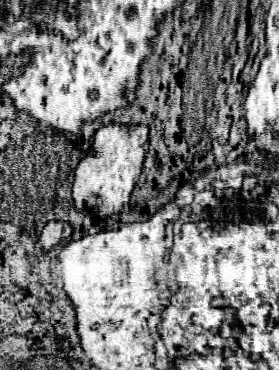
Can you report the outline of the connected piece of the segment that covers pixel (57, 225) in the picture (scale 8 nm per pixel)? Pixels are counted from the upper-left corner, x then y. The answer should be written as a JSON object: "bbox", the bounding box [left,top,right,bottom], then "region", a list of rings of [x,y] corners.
{"bbox":[40,222,72,250],"region":[[[48,222],[40,234],[40,246],[42,250],[52,250],[56,244],[72,236],[70,222]]]}

